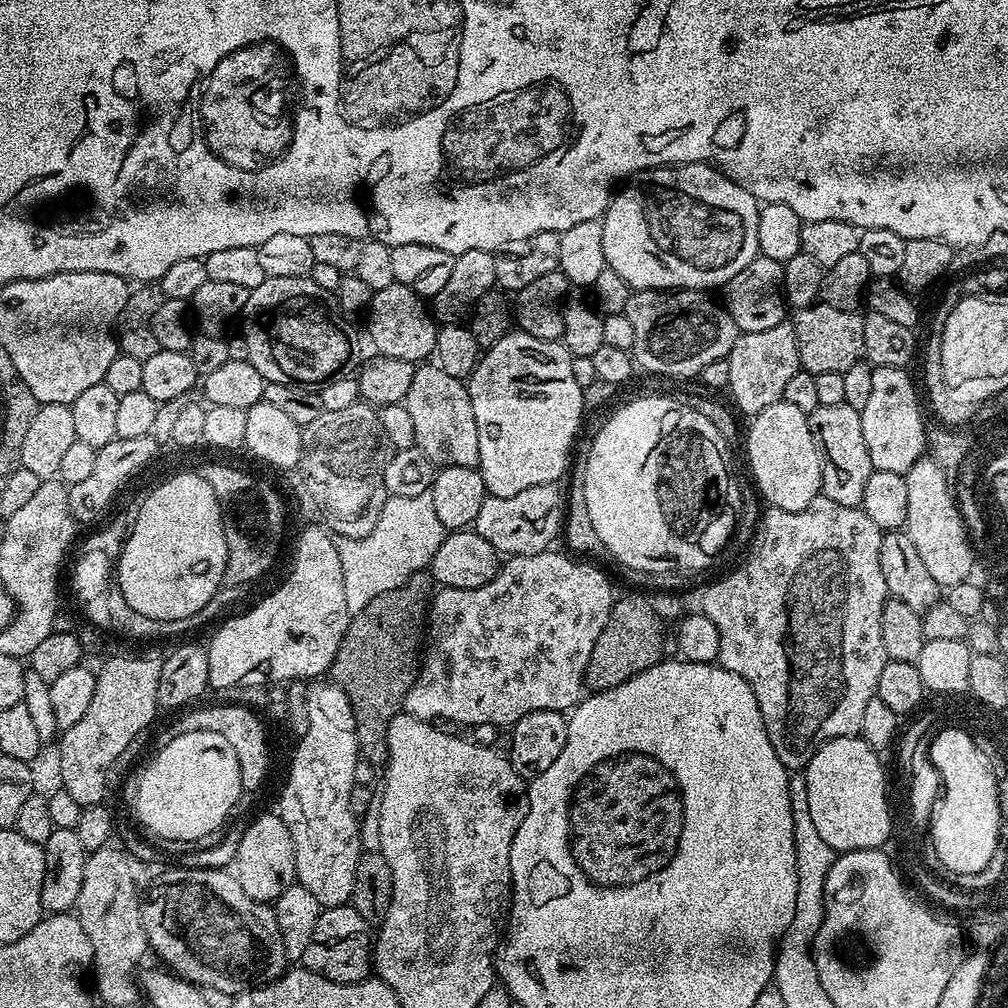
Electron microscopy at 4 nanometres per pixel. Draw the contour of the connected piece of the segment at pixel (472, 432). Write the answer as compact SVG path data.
M435 362L421 363L403 403L414 425L416 447L432 459L433 465L445 468L475 468L479 465L478 425L474 422L474 406L470 406L470 394L465 381L450 378L450 374L446 374L446 370L442 370Z

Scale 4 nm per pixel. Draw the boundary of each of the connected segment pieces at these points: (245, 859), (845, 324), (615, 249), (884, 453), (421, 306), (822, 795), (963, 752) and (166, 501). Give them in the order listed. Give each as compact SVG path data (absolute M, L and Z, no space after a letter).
M279 815L260 816L248 824L246 834L242 834L242 846L238 846L234 874L250 898L265 902L276 901L282 890L297 883L294 842L290 838L290 830L286 830Z
M823 302L811 304L809 308L797 308L791 313L790 323L794 338L798 342L798 358L803 371L811 376L845 372L864 355L863 320L859 311L830 306Z
M664 164L661 168L648 168L631 177L609 199L604 210L602 250L605 265L612 268L614 274L626 278L633 290L719 289L759 253L760 210L761 205L749 192L711 164Z
M873 367L870 398L861 410L862 438L870 450L870 462L875 470L891 470L894 474L907 474L914 466L914 422L922 411L922 404L914 401L909 379L904 368Z
M395 283L386 286L386 290L373 292L372 305L366 314L368 318L372 317L372 329L368 336L379 355L424 362L435 353L438 324L429 305L418 294L414 294L414 290Z
M843 736L823 744L810 758L807 768L803 769L802 775L806 778L806 798L810 798L810 818L814 821L814 827L818 830L818 835L826 841L826 846L830 846L832 851L837 854L853 852L854 850L866 850L867 848L883 849L885 847L884 843L892 836L892 812L888 809L888 788L884 785L884 768L880 765L880 759L878 753L860 736Z
M945 733L941 740L930 749L932 765L937 774L940 776L942 791L939 793L938 799L932 805L932 814L930 821L930 841L933 846L934 855L941 860L941 867L947 872L956 872L958 875L972 875L972 868L980 868L984 864L984 860L988 860L988 856L992 856L992 844L996 844L996 792L992 792L992 780L986 778L986 769L984 764L978 758L976 748L970 747L968 740L962 738L959 733Z
M195 471L180 472L177 476L172 476L169 480L162 481L161 484L141 502L140 509L135 509L132 530L128 534L128 539L124 541L124 549L120 552L120 562L118 565L120 589L126 598L126 602L130 602L130 606L134 606L134 610L139 615L145 615L146 618L158 618L162 622L185 620L194 614L198 614L213 603L211 600L215 598L216 591L222 588L224 584L224 571L226 570L227 561L228 551L226 550L226 538L224 537L224 517L220 515L220 503L214 494L214 490L210 490L207 480L202 479Z

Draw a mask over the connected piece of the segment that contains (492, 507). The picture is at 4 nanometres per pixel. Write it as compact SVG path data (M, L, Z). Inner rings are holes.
M559 483L530 486L530 490L510 494L510 498L487 495L478 510L474 530L505 557L546 552L550 538L561 535L565 507L566 496Z

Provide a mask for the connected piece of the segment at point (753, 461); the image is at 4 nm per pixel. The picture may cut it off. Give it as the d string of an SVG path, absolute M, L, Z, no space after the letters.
M779 400L777 404L771 404L766 406L766 410L757 412L751 417L749 424L752 425L748 428L748 464L752 467L752 480L756 483L757 490L764 495L763 503L787 512L806 510L810 502L814 502L814 498L821 495L822 482L820 455L810 434L808 413L798 410L798 406L790 406L785 400Z

